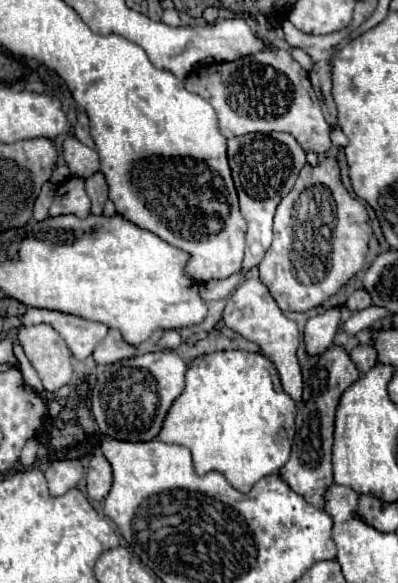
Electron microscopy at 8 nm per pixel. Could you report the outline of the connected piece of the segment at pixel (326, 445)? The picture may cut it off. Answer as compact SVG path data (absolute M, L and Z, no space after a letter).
M332 345L326 353L318 357L310 357L302 365L304 377L304 395L302 401L296 405L296 435L292 443L290 461L280 469L280 477L290 485L292 491L302 495L310 505L322 507L324 505L324 489L332 485L332 443L334 443L334 413L342 393L360 377L354 361L346 353L344 347Z

